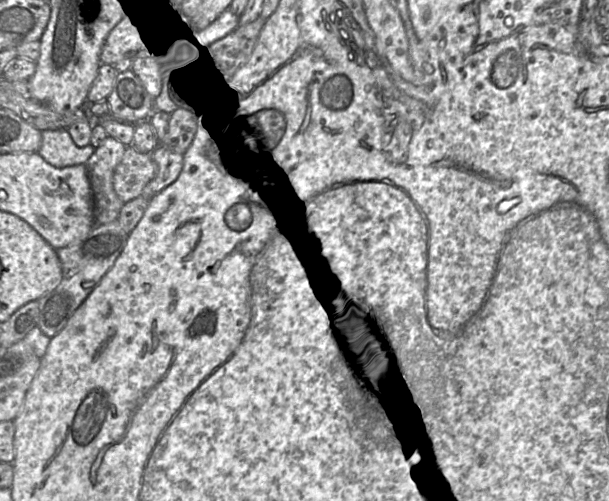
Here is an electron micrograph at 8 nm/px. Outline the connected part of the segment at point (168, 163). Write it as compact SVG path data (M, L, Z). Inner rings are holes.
M158 145L151 153L158 166L158 172L144 188L141 196L151 200L179 177L183 168L183 155Z

